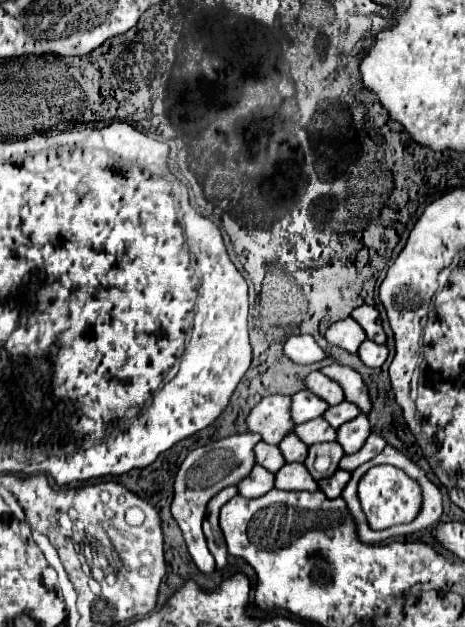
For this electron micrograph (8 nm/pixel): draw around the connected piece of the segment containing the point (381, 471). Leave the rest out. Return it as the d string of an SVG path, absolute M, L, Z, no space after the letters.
M374 466L370 468L360 484L358 484L358 496L362 498L362 508L368 518L370 528L374 530L384 530L396 524L408 524L412 522L422 504L422 488L416 480L412 480L404 470L394 468L394 466Z

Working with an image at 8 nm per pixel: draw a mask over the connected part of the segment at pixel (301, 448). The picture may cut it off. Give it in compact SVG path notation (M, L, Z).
M294 432L280 442L280 450L284 452L286 462L304 462L304 456L308 456L308 446L302 444Z

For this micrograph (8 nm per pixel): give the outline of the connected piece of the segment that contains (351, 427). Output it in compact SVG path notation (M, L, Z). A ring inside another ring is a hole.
M364 414L338 428L338 444L344 448L346 454L358 452L368 436L370 436L370 424Z

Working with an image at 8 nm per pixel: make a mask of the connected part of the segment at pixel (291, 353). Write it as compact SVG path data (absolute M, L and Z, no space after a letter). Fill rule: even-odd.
M310 334L288 338L284 344L284 354L296 364L314 364L326 358L326 352L316 344Z

